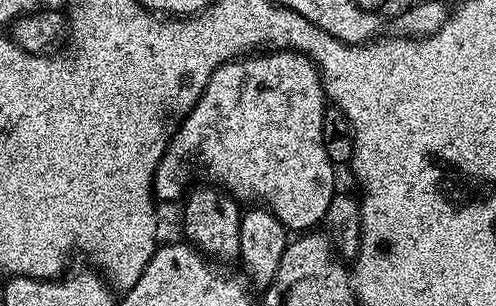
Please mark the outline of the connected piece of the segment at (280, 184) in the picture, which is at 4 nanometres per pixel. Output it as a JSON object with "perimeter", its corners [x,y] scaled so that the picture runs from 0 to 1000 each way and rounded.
{"perimeter":[[[532,163],[442,209],[431,242],[423,242],[423,268],[415,294],[407,294],[395,343],[365,389],[371,395],[363,422],[345,435],[339,487],[327,503],[319,556],[306,575],[306,621],[317,657],[361,657],[363,614],[377,618],[405,549],[427,585],[421,592],[429,605],[450,614],[478,657],[508,654],[500,660],[536,673],[591,761],[635,748],[661,696],[665,647],[673,647],[681,624],[681,549],[657,503],[649,464],[655,350],[645,229],[609,170]]]}

